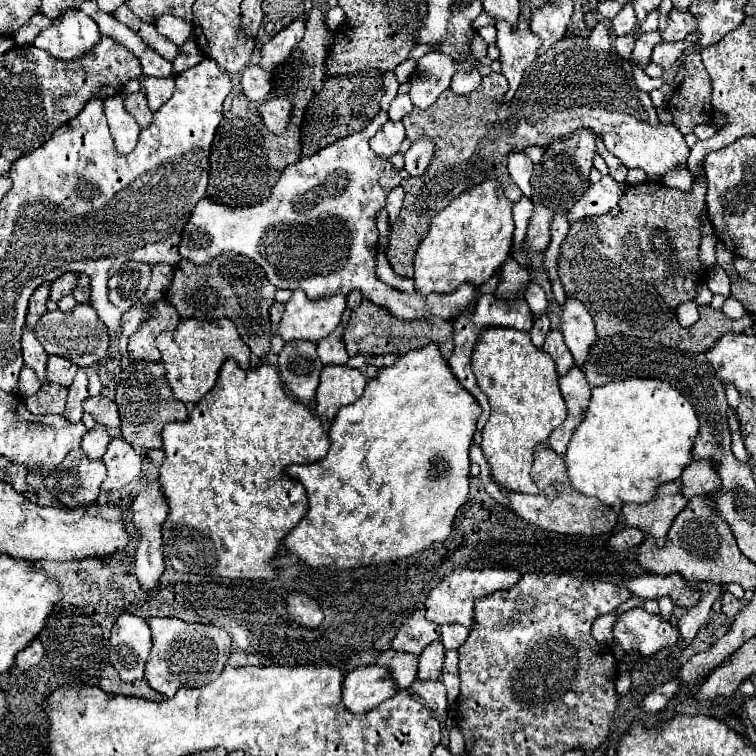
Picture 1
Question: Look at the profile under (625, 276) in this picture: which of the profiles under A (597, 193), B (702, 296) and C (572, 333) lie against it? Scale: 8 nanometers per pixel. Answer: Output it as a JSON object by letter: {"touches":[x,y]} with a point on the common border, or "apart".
{"A":{"touches":[588,216]},"B":{"touches":[695,287]},"C":{"touches":[586,309]}}

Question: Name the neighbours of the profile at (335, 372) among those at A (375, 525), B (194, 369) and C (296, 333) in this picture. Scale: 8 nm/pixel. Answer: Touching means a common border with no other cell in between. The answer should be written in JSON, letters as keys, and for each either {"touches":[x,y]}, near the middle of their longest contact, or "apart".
{"A":{"touches":[350,403]},"B":"apart","C":"apart"}

